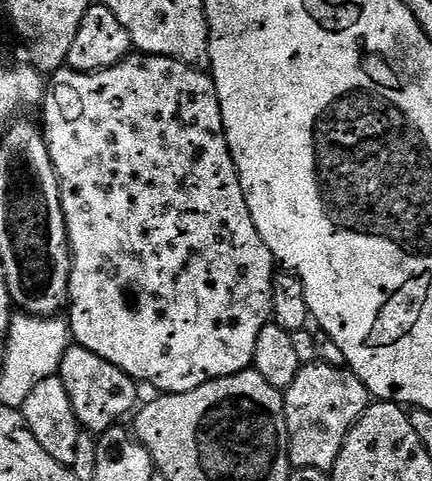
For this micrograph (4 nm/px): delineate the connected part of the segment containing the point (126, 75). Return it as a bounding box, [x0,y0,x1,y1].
[43,55,278,395]

